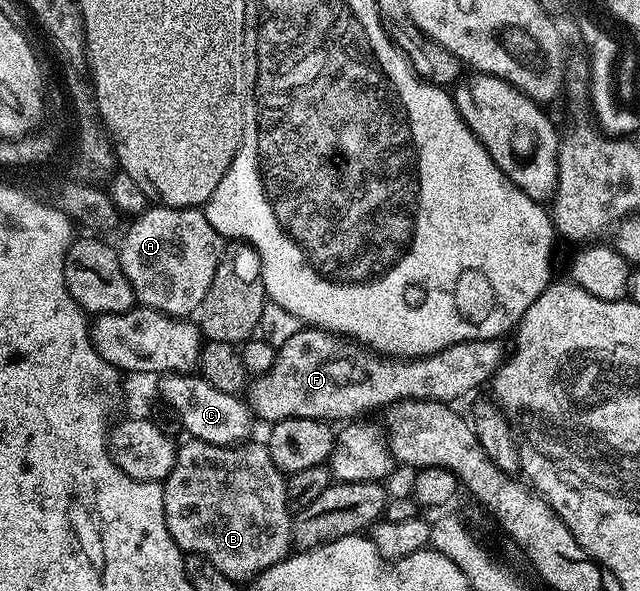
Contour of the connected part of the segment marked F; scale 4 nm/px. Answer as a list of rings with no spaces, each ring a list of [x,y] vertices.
[[[312,326],[301,328],[288,338],[284,344],[275,349],[274,359],[269,370],[255,377],[246,388],[244,399],[251,413],[266,424],[287,420],[289,417],[308,417],[313,420],[327,422],[344,422],[355,419],[358,414],[376,408],[385,408],[394,401],[441,400],[443,403],[454,400],[470,393],[484,382],[489,383],[495,373],[505,363],[508,348],[505,341],[496,339],[476,339],[466,343],[454,343],[434,355],[421,356],[414,360],[399,360],[380,357],[369,351],[357,348],[355,345],[341,340],[333,333],[316,329]]]

